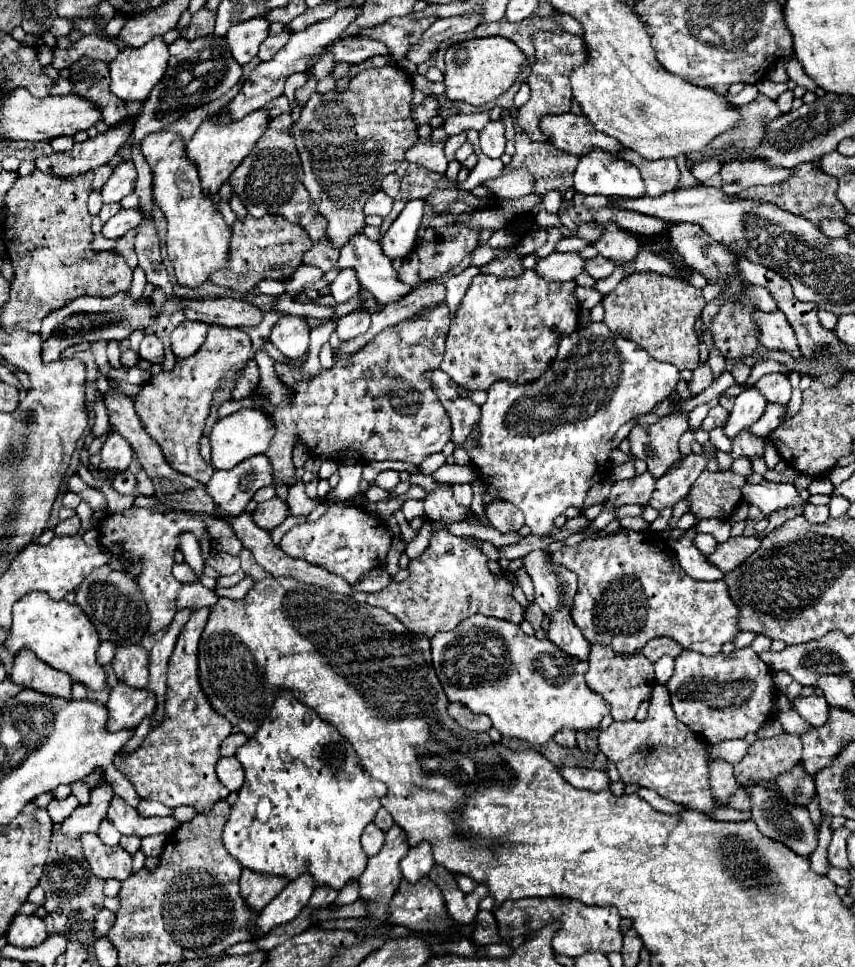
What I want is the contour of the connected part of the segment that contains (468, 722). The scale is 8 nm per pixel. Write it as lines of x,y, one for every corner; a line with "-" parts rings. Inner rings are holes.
454,702
448,706
448,714
466,730
474,730
474,732
488,732
492,726
490,726
490,720
482,714
474,714
470,710
466,710
466,706

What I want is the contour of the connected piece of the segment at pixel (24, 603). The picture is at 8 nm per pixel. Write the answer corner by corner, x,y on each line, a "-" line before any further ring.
46,592
26,594
12,608
12,628
8,630
4,646
12,656
22,648
32,650
38,660
66,672
74,682
80,682
90,690
102,690
106,686
104,668
96,662
96,650
100,646
98,632
78,604
52,600

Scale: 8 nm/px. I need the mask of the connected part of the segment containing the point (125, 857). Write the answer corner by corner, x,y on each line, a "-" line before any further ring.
84,834
82,846
92,872
98,878
126,880
132,874
132,856
122,846
106,846
96,834

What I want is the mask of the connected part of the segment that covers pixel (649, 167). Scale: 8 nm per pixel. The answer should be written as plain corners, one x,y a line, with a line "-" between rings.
624,150
624,160
634,164
640,170
642,180
646,182
650,196
660,196
664,192
672,192
672,190
678,188
680,170
678,170
674,158
650,162
650,160
644,160
640,154
636,154
632,150

